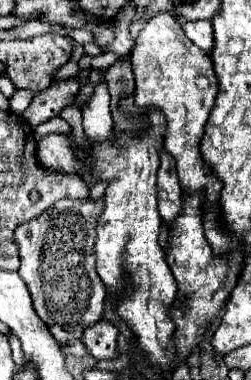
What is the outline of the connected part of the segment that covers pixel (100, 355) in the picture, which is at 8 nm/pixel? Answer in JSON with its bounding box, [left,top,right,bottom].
[81,320,119,360]

